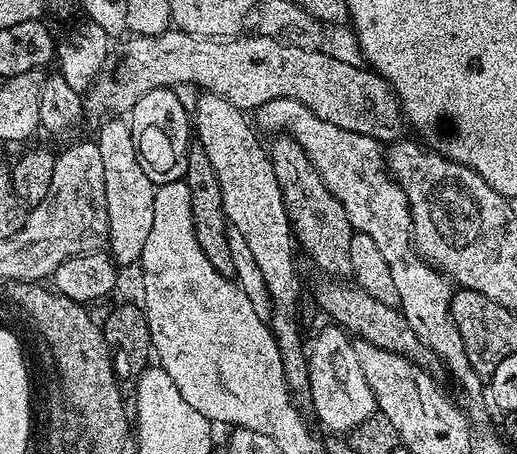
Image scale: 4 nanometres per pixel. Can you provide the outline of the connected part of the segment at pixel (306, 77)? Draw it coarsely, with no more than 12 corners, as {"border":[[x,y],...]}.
{"border":[[131,37],[85,92],[88,120],[196,83],[244,113],[301,101],[402,140],[387,80],[278,39]]}

